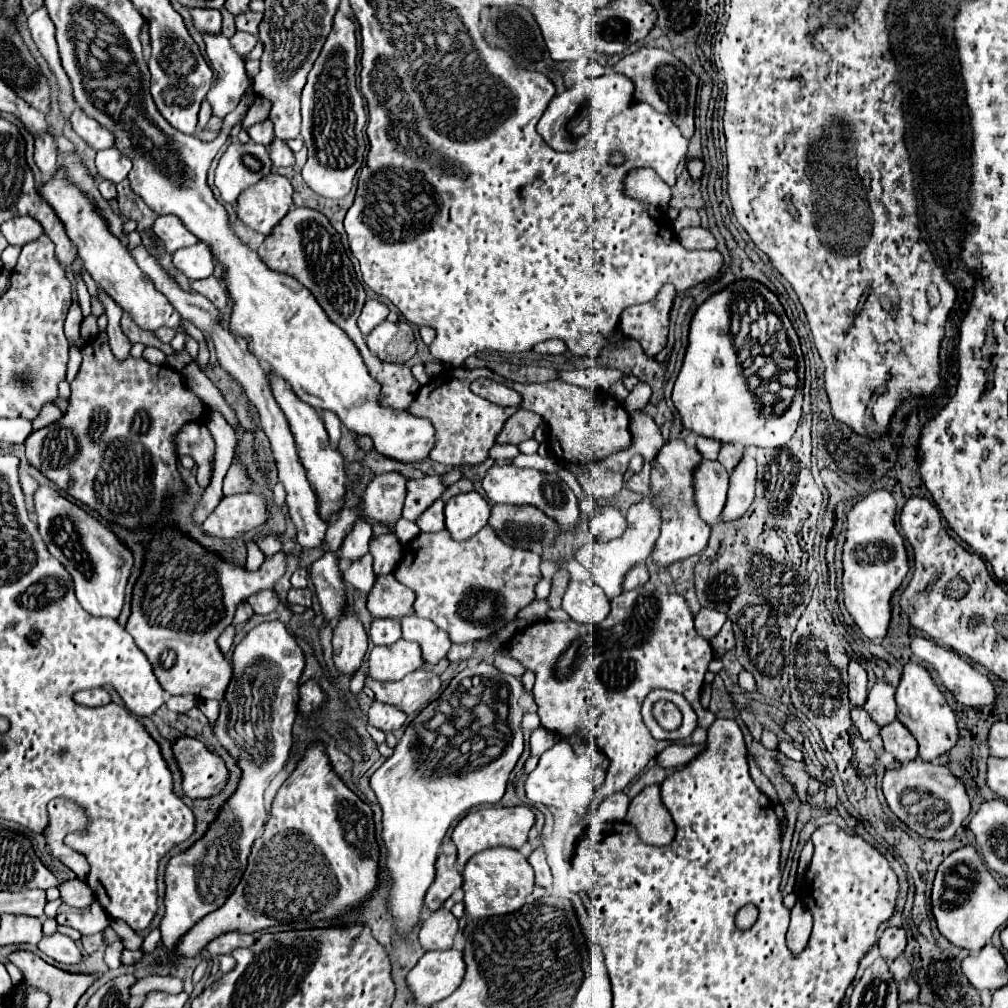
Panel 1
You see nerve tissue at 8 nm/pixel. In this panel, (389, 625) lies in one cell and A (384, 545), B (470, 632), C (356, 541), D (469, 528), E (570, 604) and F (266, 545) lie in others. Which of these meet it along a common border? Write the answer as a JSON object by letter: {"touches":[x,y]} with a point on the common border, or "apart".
{"A":"apart","B":"apart","C":"apart","D":"apart","E":"apart","F":"apart"}

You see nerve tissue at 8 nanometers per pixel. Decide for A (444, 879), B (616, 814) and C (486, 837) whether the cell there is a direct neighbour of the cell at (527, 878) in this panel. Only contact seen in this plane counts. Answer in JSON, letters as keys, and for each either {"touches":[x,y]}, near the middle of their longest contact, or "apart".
{"A":{"touches":[462,878]},"B":"apart","C":{"touches":[489,848]}}

